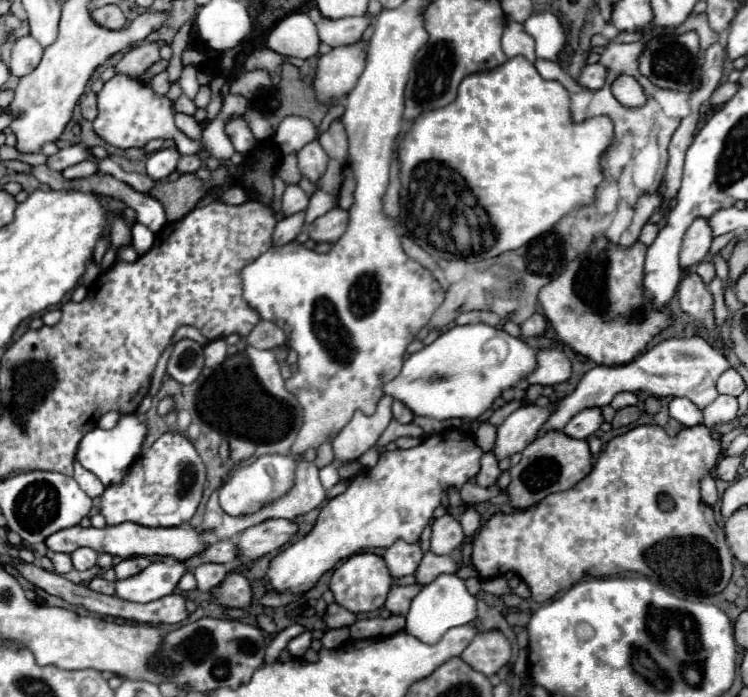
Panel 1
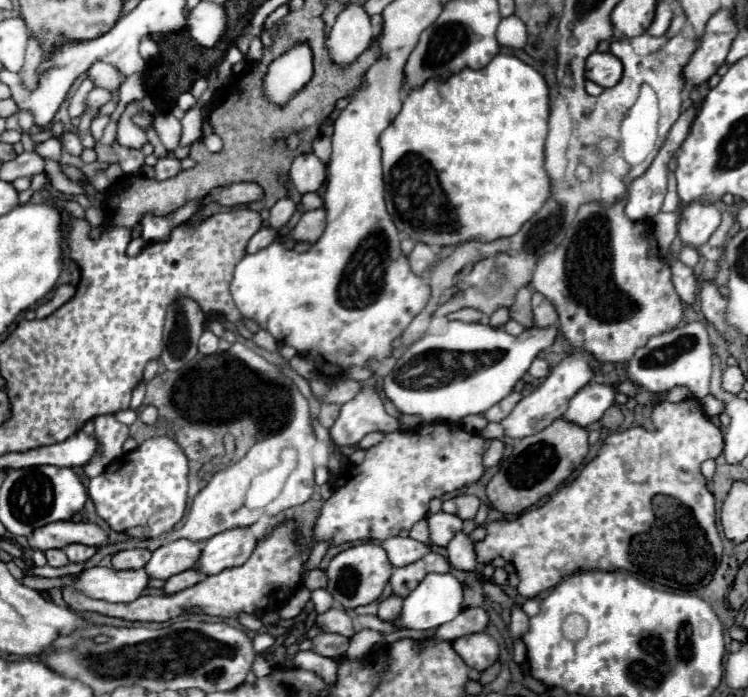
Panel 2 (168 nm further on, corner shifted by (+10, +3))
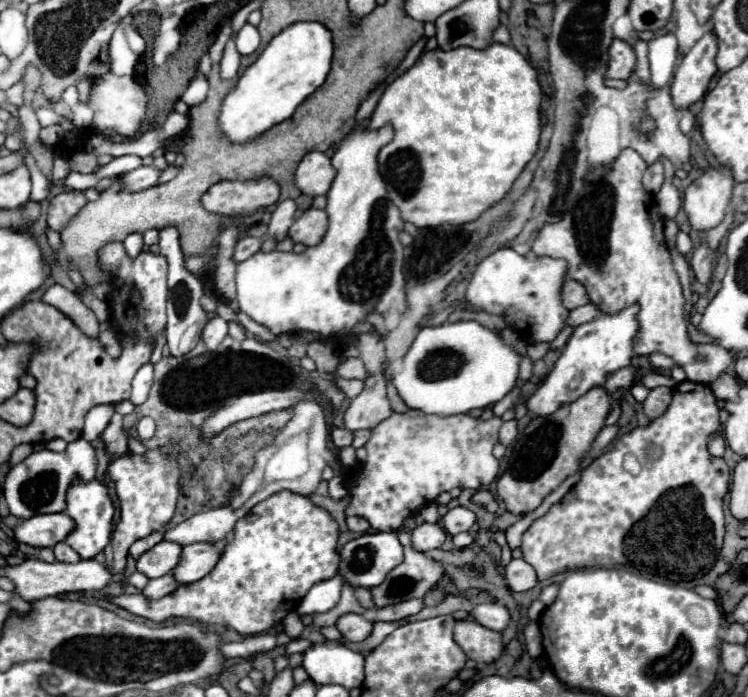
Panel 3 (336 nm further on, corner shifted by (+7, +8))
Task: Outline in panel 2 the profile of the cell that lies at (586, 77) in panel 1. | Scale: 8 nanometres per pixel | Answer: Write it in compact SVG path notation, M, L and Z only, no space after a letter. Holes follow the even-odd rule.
M593 52L585 64L585 78L601 88L615 86L623 74L621 62L611 52Z

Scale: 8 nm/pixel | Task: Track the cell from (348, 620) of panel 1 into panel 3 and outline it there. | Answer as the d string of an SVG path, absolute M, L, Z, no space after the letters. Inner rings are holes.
M346 613L338 619L336 627L340 629L340 633L346 637L346 641L364 641L370 637L372 629L374 629L374 623L366 621L362 615L356 615L356 613Z

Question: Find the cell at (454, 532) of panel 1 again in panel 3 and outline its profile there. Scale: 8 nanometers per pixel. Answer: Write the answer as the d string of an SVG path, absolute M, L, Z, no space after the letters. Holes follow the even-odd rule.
M454 507L450 509L444 517L442 517L442 525L444 529L450 533L450 535L456 535L456 533L462 533L462 531L468 531L472 525L476 523L476 513L466 509L466 507Z

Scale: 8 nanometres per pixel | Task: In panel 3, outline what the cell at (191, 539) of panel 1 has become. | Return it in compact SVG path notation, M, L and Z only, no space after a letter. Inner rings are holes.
M50 513L50 515L34 515L24 519L14 529L14 537L20 543L30 547L54 547L64 541L64 537L74 529L74 521L66 513Z

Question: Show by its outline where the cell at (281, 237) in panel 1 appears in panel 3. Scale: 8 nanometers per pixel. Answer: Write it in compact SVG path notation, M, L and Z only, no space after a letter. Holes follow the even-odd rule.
M244 237L244 239L240 239L240 241L236 243L232 259L234 259L236 263L246 261L248 257L252 257L252 255L260 249L260 245L262 245L262 239L256 239L256 237Z

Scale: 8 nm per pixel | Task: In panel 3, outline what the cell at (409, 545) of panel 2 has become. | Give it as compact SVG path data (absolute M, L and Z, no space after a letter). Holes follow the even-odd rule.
M422 523L412 531L412 547L416 551L438 549L446 539L446 531L440 523Z

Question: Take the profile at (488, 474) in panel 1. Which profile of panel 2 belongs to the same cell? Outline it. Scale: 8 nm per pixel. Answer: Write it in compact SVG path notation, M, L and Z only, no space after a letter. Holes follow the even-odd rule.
M493 440L491 446L485 450L483 454L483 466L485 468L493 468L503 456L503 442L501 440Z

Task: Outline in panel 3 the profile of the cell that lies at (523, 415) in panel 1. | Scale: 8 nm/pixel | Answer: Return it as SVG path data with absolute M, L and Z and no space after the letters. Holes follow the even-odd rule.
M630 305L618 313L600 313L594 321L578 325L572 337L568 339L554 369L548 373L540 389L528 399L530 415L540 417L544 413L554 413L560 405L572 403L578 397L582 397L588 389L606 383L606 377L610 373L616 373L618 369L630 365L634 357L636 335L640 329L640 323L636 319L638 311L638 305Z

